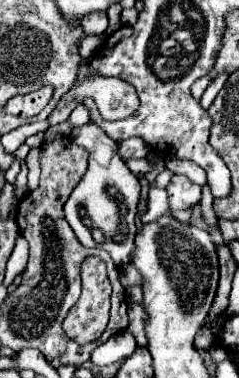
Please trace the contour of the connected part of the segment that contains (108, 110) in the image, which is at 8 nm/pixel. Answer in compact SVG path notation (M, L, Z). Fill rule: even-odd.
M81 59L77 81L75 81L75 85L61 97L61 101L59 101L57 109L55 109L55 113L51 113L51 117L49 117L49 123L51 123L51 125L57 125L57 123L67 121L67 117L69 117L71 111L79 105L79 101L85 101L87 97L95 99L97 107L101 109L101 115L103 115L107 121L115 121L115 119L129 117L129 115L135 113L135 109L139 107L139 99L135 97L135 89L131 89L131 85L127 85L125 81L119 81L119 79L101 77L99 73L95 73L95 77L93 77L89 63L91 63L91 59Z

